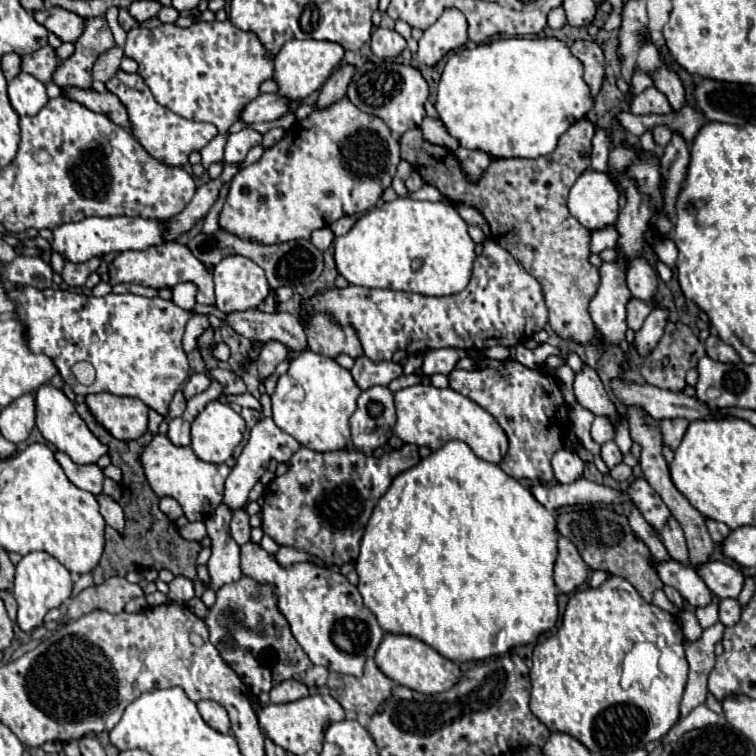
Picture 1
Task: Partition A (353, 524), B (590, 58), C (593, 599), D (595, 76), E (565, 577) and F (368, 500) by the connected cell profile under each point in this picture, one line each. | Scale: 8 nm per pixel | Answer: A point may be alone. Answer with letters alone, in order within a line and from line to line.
A F
B D
C
E

